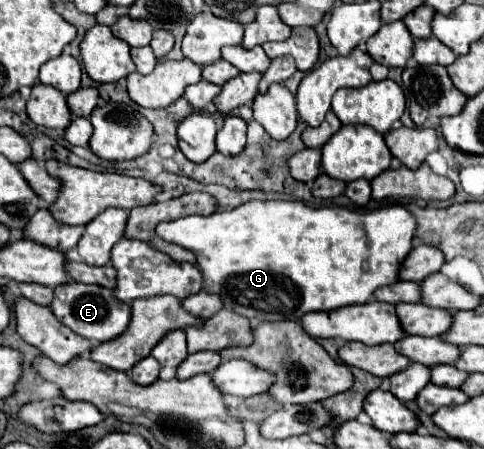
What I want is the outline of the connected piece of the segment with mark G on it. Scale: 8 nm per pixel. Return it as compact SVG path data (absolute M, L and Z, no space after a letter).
M265 200L265 202L247 202L235 210L219 210L211 216L185 216L185 218L179 218L175 222L163 222L157 226L157 234L159 238L167 240L167 242L173 242L173 244L179 244L187 250L191 250L195 256L197 256L197 266L199 270L203 272L203 278L207 280L209 286L205 286L207 292L213 292L213 294L219 294L223 298L225 304L233 306L233 310L245 318L263 318L263 320L295 320L295 318L301 318L303 314L307 312L319 312L319 310L335 310L335 308L341 308L341 306L349 306L349 304L365 304L373 298L373 292L381 286L389 286L389 284L395 284L399 280L399 270L401 270L401 264L403 260L407 258L407 254L411 252L413 248L413 240L415 240L415 216L403 208L403 206L385 206L385 208L379 208L379 210L373 210L373 212L367 212L367 210L357 211L348 208L339 208L339 206L333 206L333 208L311 208L299 200L295 202L285 202L285 200Z

